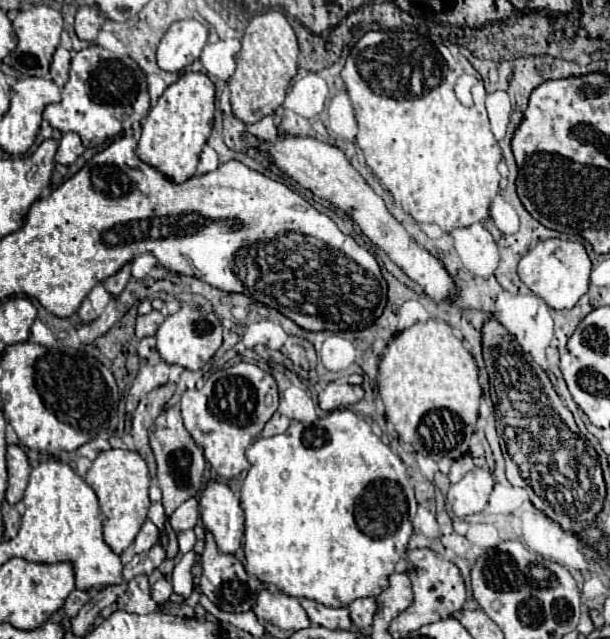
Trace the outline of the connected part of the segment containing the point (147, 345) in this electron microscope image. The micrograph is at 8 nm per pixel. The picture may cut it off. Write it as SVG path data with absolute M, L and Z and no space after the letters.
M147 336L139 342L139 356L141 358L147 358L149 362L159 362L159 354L157 354L157 348L155 348L155 338L153 336Z

